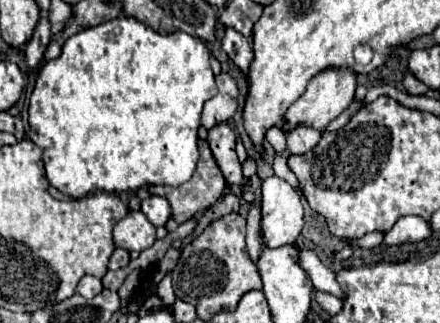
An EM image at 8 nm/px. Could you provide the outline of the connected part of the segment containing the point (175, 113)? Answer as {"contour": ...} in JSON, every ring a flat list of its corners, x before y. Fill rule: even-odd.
{"contour":[[117,17,107,23,101,23,97,27,87,27,73,37,69,37,63,45,63,51,57,59,47,61,37,77,31,103,29,103,29,139,43,151,43,165,47,173,47,181,51,187,65,195,73,197,83,197,93,191,109,191,109,193,119,193,119,191,129,191,129,189,139,189,145,185,181,185,189,181,189,177,195,173,199,151,197,151,197,129,201,125,201,111,205,101,209,101,217,93,215,87,215,77,211,71,211,53,205,47,205,43,193,35,187,35,183,31,169,33,169,35,159,35,157,31,149,29,145,23,137,21,135,17]]}

